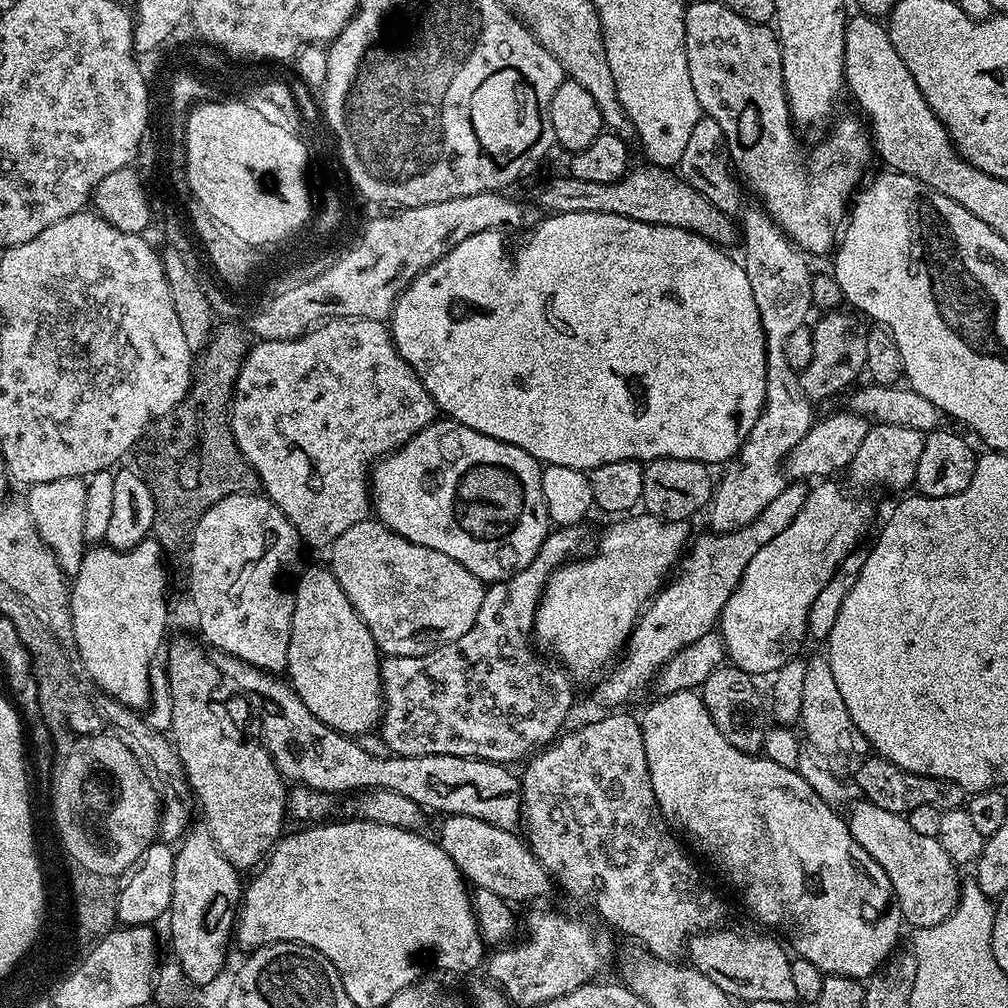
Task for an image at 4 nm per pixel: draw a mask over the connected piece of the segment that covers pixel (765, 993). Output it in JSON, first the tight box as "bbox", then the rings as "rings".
{"bbox":[686,927,796,1005],"rings":[[[724,927],[701,930],[689,939],[686,956],[689,956],[691,967],[706,974],[706,978],[710,978],[710,982],[731,996],[733,1001],[745,1000],[749,1005],[754,1002],[786,1002],[791,1005],[796,1000],[796,991],[790,974],[793,957],[789,949],[779,939],[771,940],[768,936],[735,932]]]}

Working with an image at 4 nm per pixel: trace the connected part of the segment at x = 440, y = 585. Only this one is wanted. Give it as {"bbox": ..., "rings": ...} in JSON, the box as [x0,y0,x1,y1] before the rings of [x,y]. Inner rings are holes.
{"bbox":[330,518,485,656],"rings":[[[369,518],[350,526],[330,546],[332,561],[330,567],[334,578],[338,578],[338,586],[350,598],[350,606],[366,622],[376,647],[384,656],[421,656],[432,651],[436,632],[437,645],[449,644],[454,638],[462,638],[470,626],[478,618],[478,609],[482,606],[485,581],[479,580],[466,566],[454,562],[454,558],[446,558],[446,554],[438,554],[438,550],[430,550],[426,546],[418,546],[418,542],[410,542],[402,538],[394,530],[390,530],[375,518]]]}

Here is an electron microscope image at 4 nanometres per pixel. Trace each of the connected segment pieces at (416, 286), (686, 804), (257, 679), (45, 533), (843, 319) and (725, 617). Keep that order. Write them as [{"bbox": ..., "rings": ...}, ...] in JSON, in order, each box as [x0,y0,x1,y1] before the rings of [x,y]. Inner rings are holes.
[{"bbox":[390,212,766,470],"rings":[[[583,212],[582,214],[552,214],[544,220],[532,232],[532,237],[525,242],[524,248],[516,252],[516,261],[507,260],[500,256],[500,240],[496,232],[483,232],[477,236],[466,238],[455,248],[453,252],[446,253],[436,264],[432,264],[426,271],[421,272],[415,282],[408,286],[408,289],[396,299],[390,317],[390,331],[392,341],[396,343],[396,349],[400,357],[418,374],[422,386],[434,398],[437,409],[447,419],[457,420],[459,424],[470,426],[470,430],[478,430],[490,438],[498,438],[498,442],[510,442],[510,446],[518,446],[526,450],[541,465],[547,466],[570,466],[581,470],[591,470],[598,466],[606,466],[606,462],[622,462],[623,460],[639,460],[647,462],[658,458],[690,458],[709,466],[715,464],[723,465],[731,461],[740,452],[740,448],[746,442],[750,430],[754,430],[754,422],[758,422],[760,412],[764,409],[766,398],[766,342],[762,322],[758,314],[758,306],[754,306],[754,293],[750,291],[750,278],[746,278],[746,270],[739,259],[731,260],[723,247],[717,246],[712,241],[702,238],[698,234],[688,231],[686,228],[675,228],[665,224],[651,224],[650,222],[638,222],[634,218],[626,218],[618,214],[604,214],[602,212]],[[460,304],[468,307],[468,313],[460,316]]]},{"bbox":[638,691,902,981],"rings":[[[699,691],[675,692],[653,701],[644,713],[639,713],[638,719],[642,730],[642,742],[646,746],[646,766],[650,766],[650,786],[654,786],[654,798],[658,798],[658,806],[668,827],[679,833],[689,845],[692,843],[710,863],[720,867],[721,874],[740,891],[745,906],[762,923],[784,932],[783,939],[799,959],[814,962],[814,966],[818,966],[820,972],[833,976],[849,976],[858,981],[871,976],[897,951],[896,939],[900,936],[900,928],[902,929],[902,917],[896,904],[896,891],[890,886],[890,878],[886,878],[882,866],[878,866],[878,862],[874,862],[874,858],[870,858],[870,854],[866,854],[866,850],[862,850],[862,846],[854,842],[854,834],[850,834],[847,819],[843,815],[839,816],[836,813],[839,811],[833,805],[818,798],[812,787],[793,769],[765,758],[757,758],[751,752],[739,752],[734,746],[730,746],[730,742],[722,738],[722,730],[714,726]]]},{"bbox":[218,655,524,832],"rings":[[[221,655],[218,663],[226,679],[247,696],[248,705],[258,721],[260,735],[264,737],[268,753],[271,754],[276,769],[280,771],[285,781],[331,794],[338,794],[338,792],[351,794],[357,790],[385,788],[410,798],[432,814],[440,812],[439,814],[444,816],[478,818],[482,822],[490,822],[490,826],[498,826],[507,832],[516,832],[521,827],[524,797],[520,791],[520,776],[512,773],[511,767],[495,764],[489,760],[476,760],[473,756],[447,756],[446,754],[392,755],[388,758],[374,758],[373,755],[362,750],[355,739],[345,736],[343,732],[327,728],[322,721],[314,718],[314,714],[306,710],[306,702],[298,698],[298,694],[287,679],[242,662],[237,656]]]},{"bbox":[26,477,86,577],"rings":[[[81,477],[54,478],[54,482],[38,482],[27,489],[26,503],[42,542],[53,552],[53,558],[65,577],[75,577],[86,551],[82,530],[82,513],[86,510],[86,483]]]},{"bbox":[799,310,866,402],"rings":[[[828,310],[812,328],[812,357],[810,366],[799,373],[800,389],[813,402],[824,400],[847,384],[857,383],[856,375],[865,371],[866,362],[866,332],[856,325],[855,315],[847,316],[844,310]]]},{"bbox":[718,478,872,678],"rings":[[[828,478],[817,483],[809,491],[804,509],[774,538],[774,542],[766,542],[754,558],[750,558],[750,566],[742,574],[735,590],[730,594],[726,606],[720,612],[718,631],[724,639],[724,651],[727,659],[735,667],[748,672],[754,678],[767,674],[775,674],[788,660],[795,657],[801,650],[800,643],[806,640],[808,615],[814,606],[814,598],[822,594],[822,590],[830,582],[830,578],[838,570],[838,566],[861,543],[864,531],[872,520],[872,508],[864,500],[843,492],[835,479]]]}]

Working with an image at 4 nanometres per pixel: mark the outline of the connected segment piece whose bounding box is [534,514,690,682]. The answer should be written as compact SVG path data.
M647 514L636 515L625 515L617 519L620 520L617 524L610 525L601 534L593 556L585 555L557 568L540 595L534 625L535 643L541 649L544 647L543 651L549 657L559 661L573 681L588 680L596 675L599 677L621 655L641 612L652 597L664 587L666 577L677 567L678 561L686 551L690 535L688 536L689 525L685 521L659 520L657 516Z

